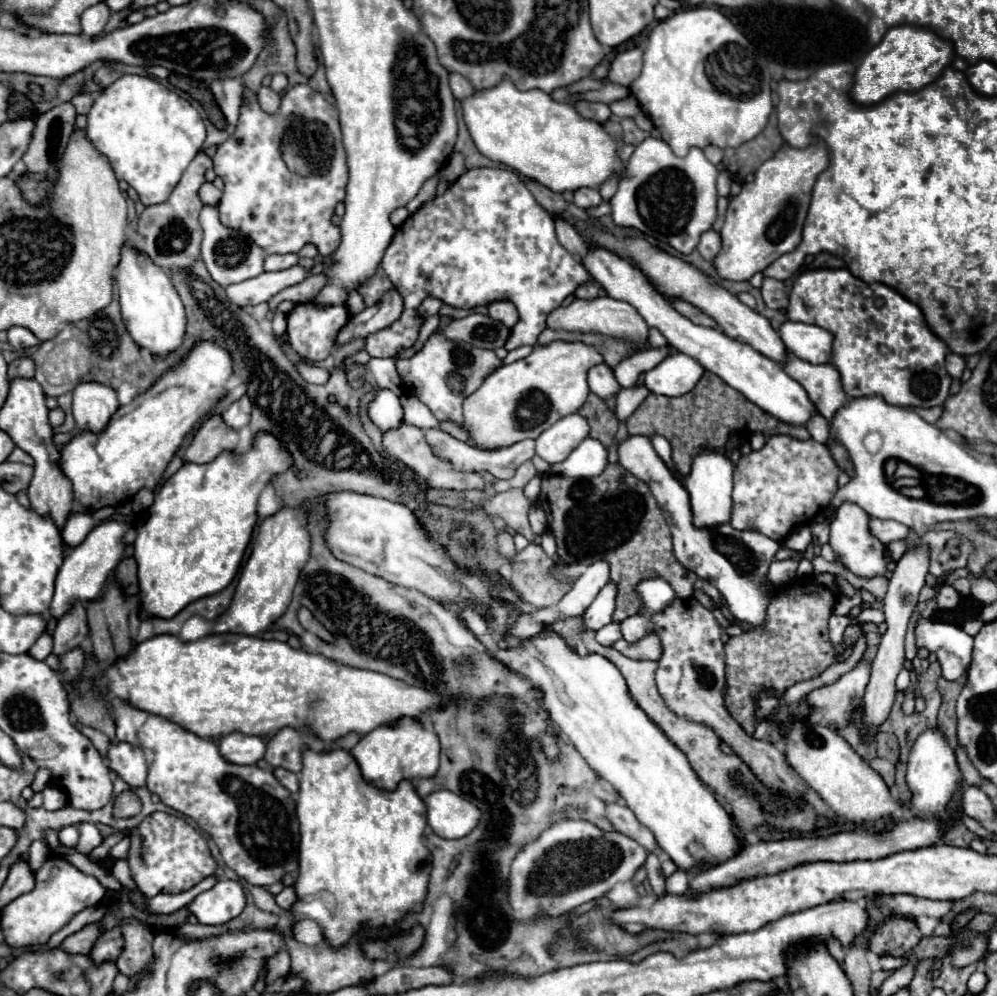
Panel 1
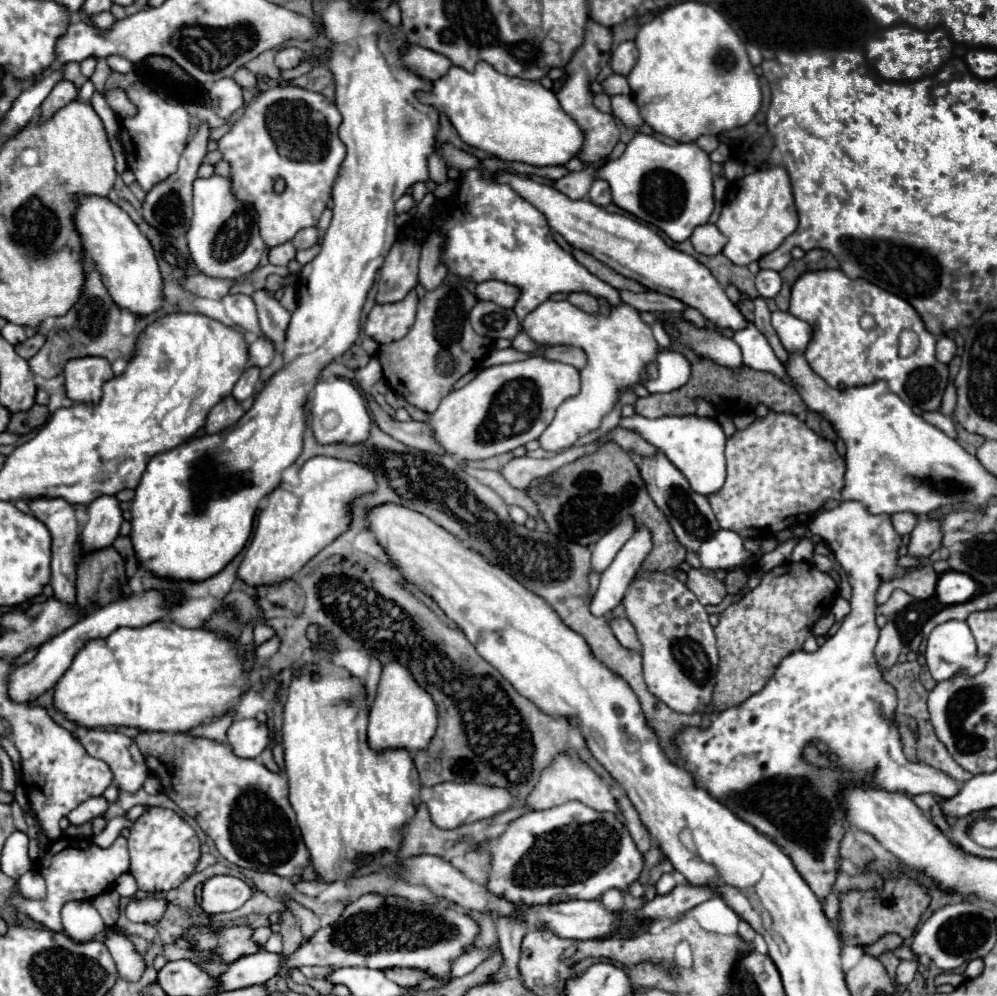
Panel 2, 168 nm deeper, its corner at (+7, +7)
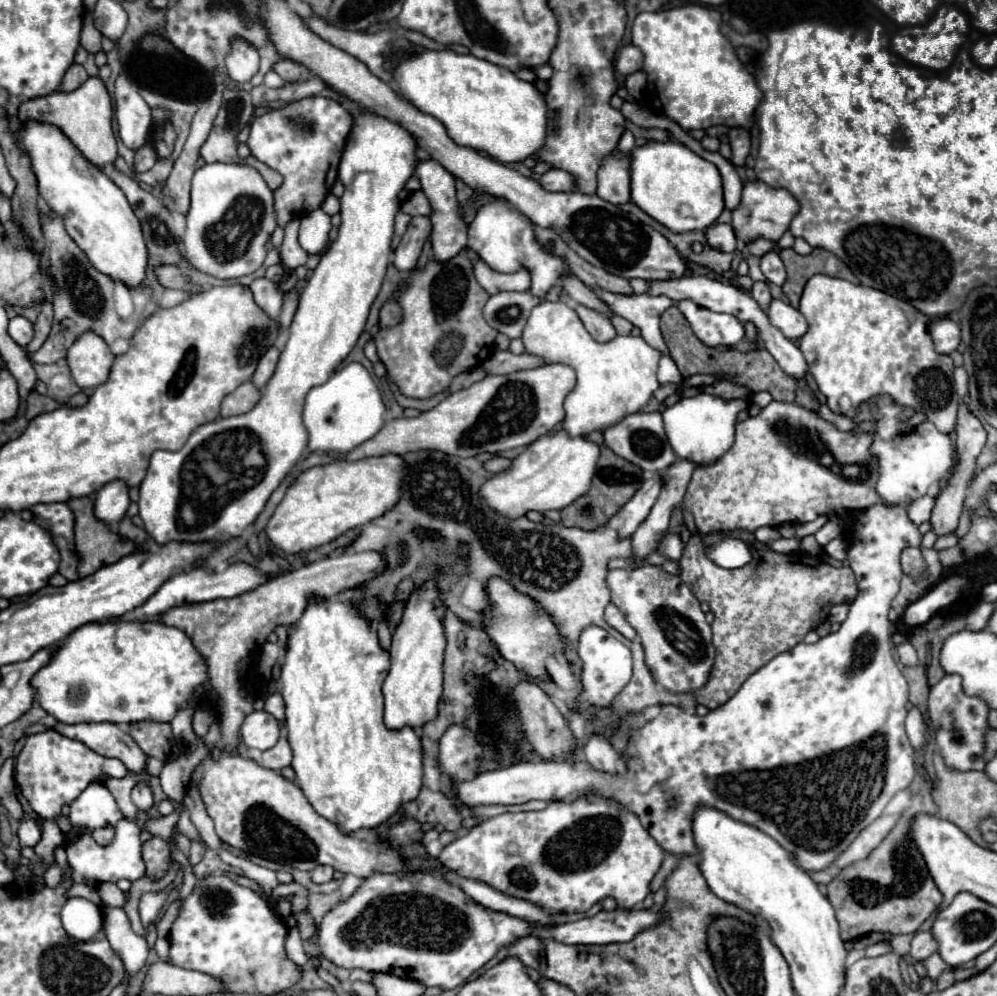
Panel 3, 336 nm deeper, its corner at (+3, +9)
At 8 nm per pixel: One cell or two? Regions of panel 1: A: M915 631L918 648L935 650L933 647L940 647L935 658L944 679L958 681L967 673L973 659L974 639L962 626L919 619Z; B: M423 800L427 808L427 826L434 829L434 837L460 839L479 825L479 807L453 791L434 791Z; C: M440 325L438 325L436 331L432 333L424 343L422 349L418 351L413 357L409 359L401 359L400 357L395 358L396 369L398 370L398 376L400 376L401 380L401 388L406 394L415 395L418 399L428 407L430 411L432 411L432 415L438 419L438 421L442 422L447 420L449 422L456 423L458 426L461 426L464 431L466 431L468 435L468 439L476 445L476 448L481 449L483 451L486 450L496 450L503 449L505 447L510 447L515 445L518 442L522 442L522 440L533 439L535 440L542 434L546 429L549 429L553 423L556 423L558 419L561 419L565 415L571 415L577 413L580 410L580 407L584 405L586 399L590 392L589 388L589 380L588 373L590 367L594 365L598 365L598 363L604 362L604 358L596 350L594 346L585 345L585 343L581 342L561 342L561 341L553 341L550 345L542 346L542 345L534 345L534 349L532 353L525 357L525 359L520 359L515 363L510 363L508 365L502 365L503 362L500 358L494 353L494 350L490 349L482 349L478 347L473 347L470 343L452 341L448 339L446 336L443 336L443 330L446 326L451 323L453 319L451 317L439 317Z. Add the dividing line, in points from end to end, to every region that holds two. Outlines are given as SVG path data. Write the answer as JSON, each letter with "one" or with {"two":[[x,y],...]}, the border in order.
{"A":"one","B":"one","C":{"two":[[502,366],[490,372],[462,401],[461,426]]}}

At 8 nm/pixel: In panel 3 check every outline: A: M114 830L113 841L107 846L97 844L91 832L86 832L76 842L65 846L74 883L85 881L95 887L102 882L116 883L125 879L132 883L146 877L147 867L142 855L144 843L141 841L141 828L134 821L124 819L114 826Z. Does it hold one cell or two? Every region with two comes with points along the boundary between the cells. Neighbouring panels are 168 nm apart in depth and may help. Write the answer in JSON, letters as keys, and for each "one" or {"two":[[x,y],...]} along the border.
{"A":"one"}

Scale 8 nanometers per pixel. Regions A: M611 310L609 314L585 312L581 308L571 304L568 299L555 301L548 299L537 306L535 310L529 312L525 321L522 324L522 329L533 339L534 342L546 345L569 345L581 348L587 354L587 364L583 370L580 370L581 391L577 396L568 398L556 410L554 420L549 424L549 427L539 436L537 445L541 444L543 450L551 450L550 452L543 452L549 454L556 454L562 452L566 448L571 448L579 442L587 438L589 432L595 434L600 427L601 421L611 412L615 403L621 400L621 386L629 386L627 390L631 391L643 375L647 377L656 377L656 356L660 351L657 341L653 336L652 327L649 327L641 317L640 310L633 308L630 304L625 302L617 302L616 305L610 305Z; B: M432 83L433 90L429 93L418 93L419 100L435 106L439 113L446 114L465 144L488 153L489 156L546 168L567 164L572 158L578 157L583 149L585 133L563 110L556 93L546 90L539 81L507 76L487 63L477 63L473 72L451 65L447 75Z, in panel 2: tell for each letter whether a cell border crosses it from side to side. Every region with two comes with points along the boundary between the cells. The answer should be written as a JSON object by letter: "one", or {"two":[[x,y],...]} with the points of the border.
{"A":"one","B":"one"}

